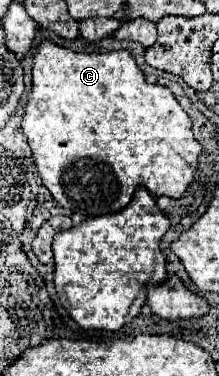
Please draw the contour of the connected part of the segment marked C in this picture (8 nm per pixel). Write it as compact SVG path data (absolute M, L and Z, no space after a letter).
M43 41L37 47L37 53L33 57L33 85L31 85L31 93L29 93L29 99L27 99L25 115L23 115L23 121L21 121L21 131L23 131L23 135L29 141L29 147L33 151L33 161L37 163L37 167L43 173L41 181L49 189L53 199L61 207L65 207L65 209L69 209L73 213L81 213L85 217L95 217L95 215L121 211L131 201L133 191L137 187L145 187L155 197L159 197L159 195L167 195L167 197L175 197L175 199L183 197L185 189L193 181L195 167L197 167L197 157L201 153L201 145L195 141L193 131L191 131L191 121L187 119L187 113L181 109L181 105L173 97L173 93L167 87L163 87L163 85L149 85L145 81L143 71L137 67L133 55L129 51L125 51L125 49L109 51L109 53L77 53L73 49L55 45L53 41Z

